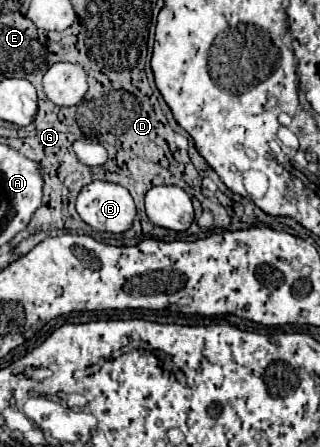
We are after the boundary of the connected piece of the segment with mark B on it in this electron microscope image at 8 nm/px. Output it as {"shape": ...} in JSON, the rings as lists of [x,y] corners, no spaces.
{"shape":[[[91,182],[77,198],[77,212],[97,232],[123,234],[133,226],[137,208],[127,188],[111,182]]]}

